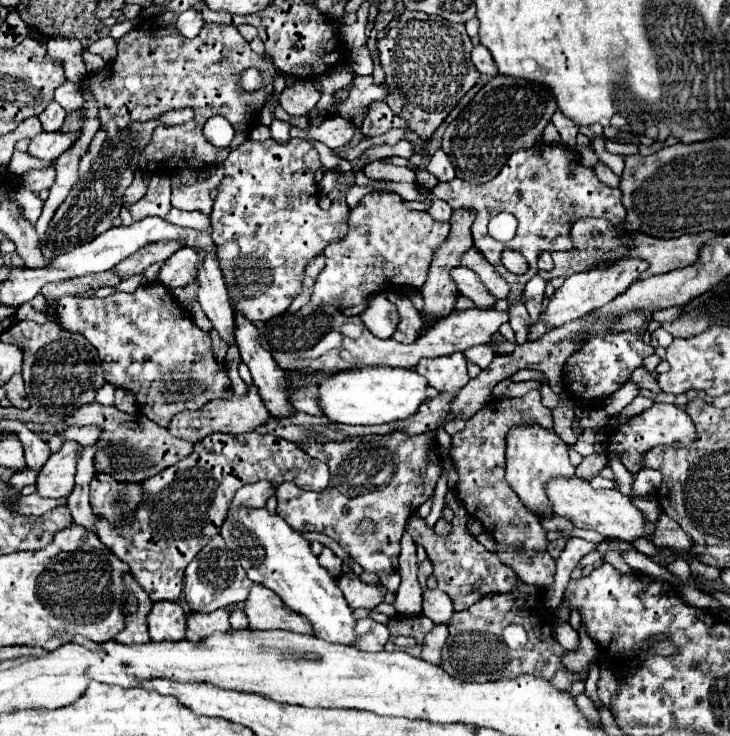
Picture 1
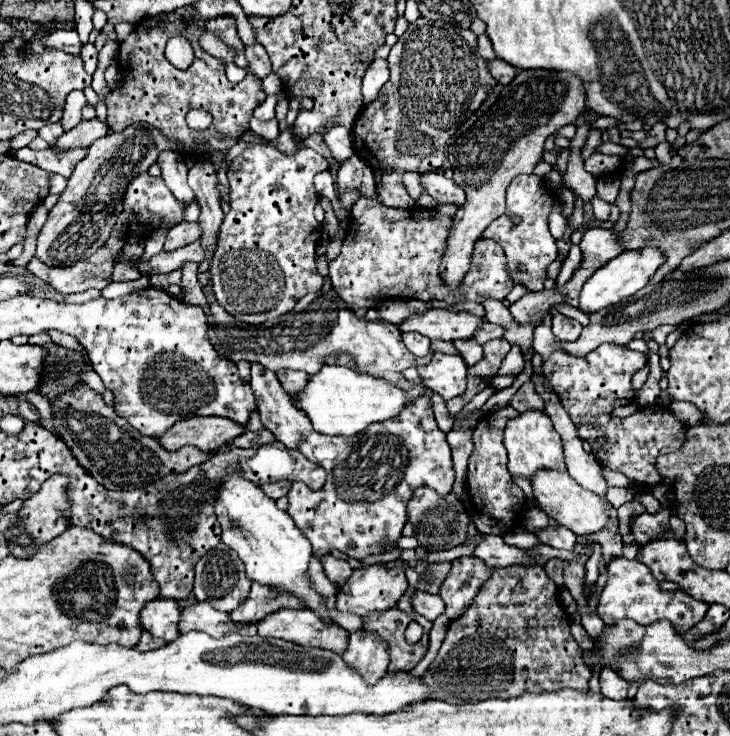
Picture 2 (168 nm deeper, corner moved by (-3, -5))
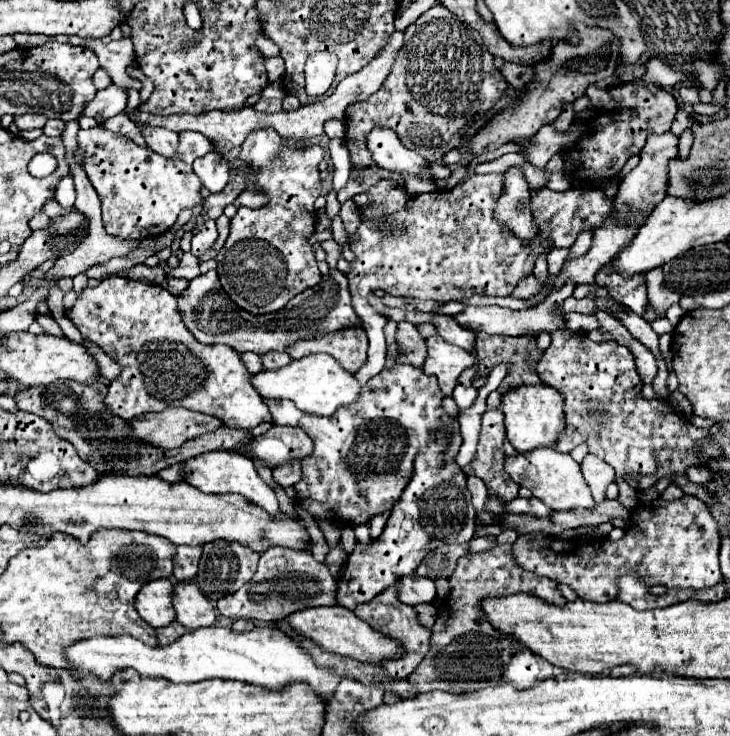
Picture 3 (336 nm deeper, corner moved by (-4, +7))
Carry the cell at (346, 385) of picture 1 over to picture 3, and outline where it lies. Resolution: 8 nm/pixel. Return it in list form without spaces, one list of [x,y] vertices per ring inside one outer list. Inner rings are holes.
[[[311,354],[301,360],[293,360],[287,368],[261,370],[253,376],[253,386],[263,398],[293,400],[301,412],[315,416],[333,416],[339,408],[349,408],[361,396],[361,384],[355,374],[347,372],[329,354]]]

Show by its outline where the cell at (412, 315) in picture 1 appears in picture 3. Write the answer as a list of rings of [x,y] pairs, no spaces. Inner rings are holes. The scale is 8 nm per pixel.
[[[399,322],[395,338],[397,338],[399,348],[403,350],[403,356],[399,358],[399,362],[421,368],[421,364],[427,356],[427,346],[425,346],[425,338],[419,334],[417,326],[413,326],[411,322]]]

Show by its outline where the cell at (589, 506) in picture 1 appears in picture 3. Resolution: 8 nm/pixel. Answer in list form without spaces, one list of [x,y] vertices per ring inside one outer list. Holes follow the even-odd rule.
[[[535,448],[525,454],[517,454],[505,460],[505,470],[511,474],[511,478],[529,488],[535,498],[545,502],[551,510],[575,510],[575,508],[593,508],[593,496],[583,480],[579,464],[563,452],[557,452],[553,448]]]

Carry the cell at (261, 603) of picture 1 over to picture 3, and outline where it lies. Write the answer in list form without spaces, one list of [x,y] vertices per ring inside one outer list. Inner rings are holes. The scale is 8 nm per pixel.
[[[339,604],[337,606],[315,606],[315,608],[297,610],[297,612],[289,614],[285,620],[299,636],[313,640],[319,648],[323,648],[327,652],[341,654],[341,656],[355,658],[359,662],[377,662],[379,664],[383,658],[397,658],[403,654],[403,648],[395,640],[381,636],[367,622],[363,622],[351,610],[347,610]]]

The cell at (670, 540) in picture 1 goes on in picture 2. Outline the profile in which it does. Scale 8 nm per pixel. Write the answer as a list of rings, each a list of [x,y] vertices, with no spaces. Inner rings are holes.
[[[662,508],[658,514],[644,512],[638,518],[634,518],[634,522],[630,524],[630,532],[634,534],[636,544],[644,546],[652,538],[662,536],[664,530],[666,530],[666,526],[668,526],[668,516],[670,516],[670,512],[666,508]]]

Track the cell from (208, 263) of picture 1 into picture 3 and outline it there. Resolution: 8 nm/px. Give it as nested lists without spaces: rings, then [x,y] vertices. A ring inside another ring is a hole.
[[[209,152],[209,154],[201,156],[201,158],[197,158],[193,162],[193,170],[195,170],[197,178],[201,180],[201,184],[211,194],[221,192],[227,186],[227,182],[229,182],[227,160],[223,156],[219,156],[217,152]]]

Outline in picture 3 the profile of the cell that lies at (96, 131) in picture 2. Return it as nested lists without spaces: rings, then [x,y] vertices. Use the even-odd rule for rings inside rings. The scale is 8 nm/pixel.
[[[111,84],[105,90],[97,92],[97,96],[85,106],[81,116],[111,118],[111,116],[125,112],[125,108],[127,108],[127,92],[123,88]]]

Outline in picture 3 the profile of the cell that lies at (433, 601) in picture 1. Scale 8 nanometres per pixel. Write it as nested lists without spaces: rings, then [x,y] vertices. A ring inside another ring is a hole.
[[[417,574],[403,576],[397,582],[395,588],[399,592],[399,600],[405,602],[405,604],[409,604],[409,606],[433,602],[435,596],[437,596],[435,582],[431,578],[423,578],[423,576],[417,576]]]

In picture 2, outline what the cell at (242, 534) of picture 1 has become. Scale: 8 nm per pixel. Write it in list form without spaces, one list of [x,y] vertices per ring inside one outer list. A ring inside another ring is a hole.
[[[240,476],[224,478],[214,502],[216,516],[222,526],[222,542],[240,556],[248,578],[298,596],[312,612],[330,620],[326,600],[310,588],[306,570],[312,558],[312,548],[302,532],[294,526],[294,520],[286,512],[278,510],[276,502],[270,500],[262,488],[258,488],[258,484]]]

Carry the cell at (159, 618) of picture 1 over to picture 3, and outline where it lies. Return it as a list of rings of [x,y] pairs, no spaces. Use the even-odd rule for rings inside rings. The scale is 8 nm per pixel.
[[[171,580],[147,582],[137,594],[135,608],[147,624],[151,624],[153,628],[163,628],[175,620],[171,596],[173,596]]]

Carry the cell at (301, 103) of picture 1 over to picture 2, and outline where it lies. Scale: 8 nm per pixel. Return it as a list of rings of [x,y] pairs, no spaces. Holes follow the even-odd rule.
[[[292,98],[292,100],[290,100],[290,110],[288,110],[288,114],[286,114],[286,122],[288,122],[288,124],[294,124],[300,108],[310,110],[310,108],[312,108],[312,100],[310,100],[310,98]]]

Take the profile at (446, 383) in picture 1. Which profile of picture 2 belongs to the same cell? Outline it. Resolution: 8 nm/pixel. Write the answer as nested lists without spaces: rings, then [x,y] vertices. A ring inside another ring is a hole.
[[[434,352],[432,360],[418,368],[418,374],[432,392],[440,394],[448,402],[466,390],[466,370],[468,366],[464,364],[462,356]]]

